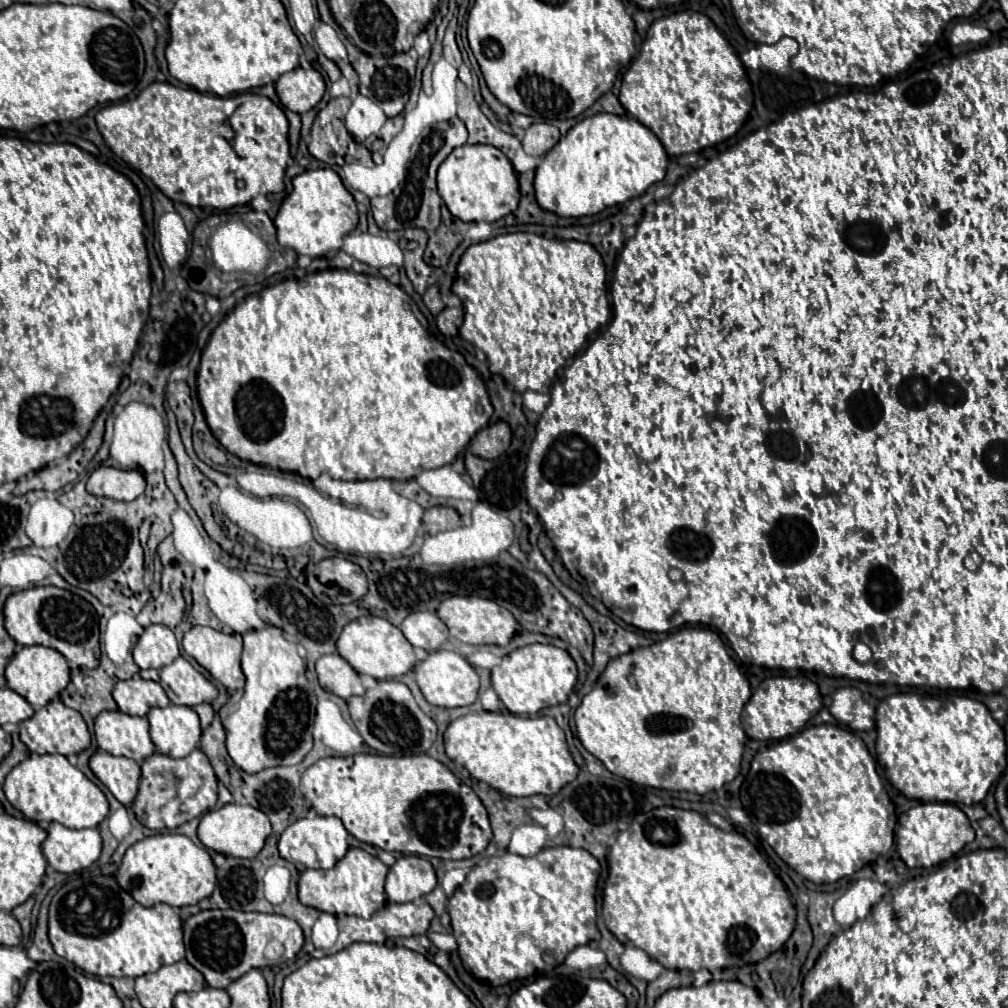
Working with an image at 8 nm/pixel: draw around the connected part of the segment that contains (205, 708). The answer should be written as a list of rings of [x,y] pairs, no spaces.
[[[201,703],[201,705],[195,705],[193,711],[199,715],[201,719],[201,729],[207,729],[211,719],[213,719],[213,711],[211,711],[211,705],[209,703]]]

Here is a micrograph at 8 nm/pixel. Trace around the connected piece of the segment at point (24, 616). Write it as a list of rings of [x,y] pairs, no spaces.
[[[31,587],[11,593],[3,607],[5,629],[17,645],[43,645],[57,649],[71,665],[95,669],[99,663],[99,617],[89,601],[59,589],[59,587]]]

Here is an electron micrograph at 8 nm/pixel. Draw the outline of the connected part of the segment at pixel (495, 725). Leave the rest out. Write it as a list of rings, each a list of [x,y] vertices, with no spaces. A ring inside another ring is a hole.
[[[491,711],[467,713],[449,723],[443,743],[447,757],[465,767],[473,779],[483,781],[511,797],[551,797],[579,773],[579,767],[567,749],[563,729],[547,715],[521,717]]]

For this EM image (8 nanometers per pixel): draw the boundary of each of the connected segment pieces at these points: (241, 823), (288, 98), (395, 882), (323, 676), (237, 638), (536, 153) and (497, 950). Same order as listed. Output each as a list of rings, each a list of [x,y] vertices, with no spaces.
[[[227,803],[221,809],[207,811],[197,827],[197,835],[207,849],[231,857],[255,857],[263,849],[269,833],[271,833],[271,823],[263,811],[251,805],[237,805],[237,803]]]
[[[297,67],[289,73],[283,73],[277,79],[275,89],[281,105],[301,115],[313,109],[321,101],[325,93],[325,81],[321,73],[315,69]]]
[[[403,855],[389,867],[385,895],[393,903],[407,903],[425,897],[437,885],[433,865],[425,857]]]
[[[337,653],[321,657],[315,665],[319,685],[325,691],[331,691],[333,695],[341,699],[349,699],[353,695],[363,695],[365,687],[357,675],[357,671]]]
[[[195,625],[191,627],[185,637],[183,637],[183,649],[189,657],[193,657],[201,667],[205,667],[219,683],[227,687],[229,693],[243,689],[245,687],[245,675],[241,671],[241,651],[243,651],[243,641],[239,633],[225,635],[221,631],[215,631],[211,627],[201,627]]]
[[[533,123],[525,129],[523,149],[531,157],[543,157],[559,141],[559,129],[549,123]]]
[[[545,847],[533,857],[503,853],[491,857],[485,865],[475,865],[447,905],[463,967],[491,985],[507,985],[515,979],[527,979],[537,971],[551,971],[575,947],[599,941],[601,933],[595,925],[597,879],[597,859],[589,851],[573,847]]]

